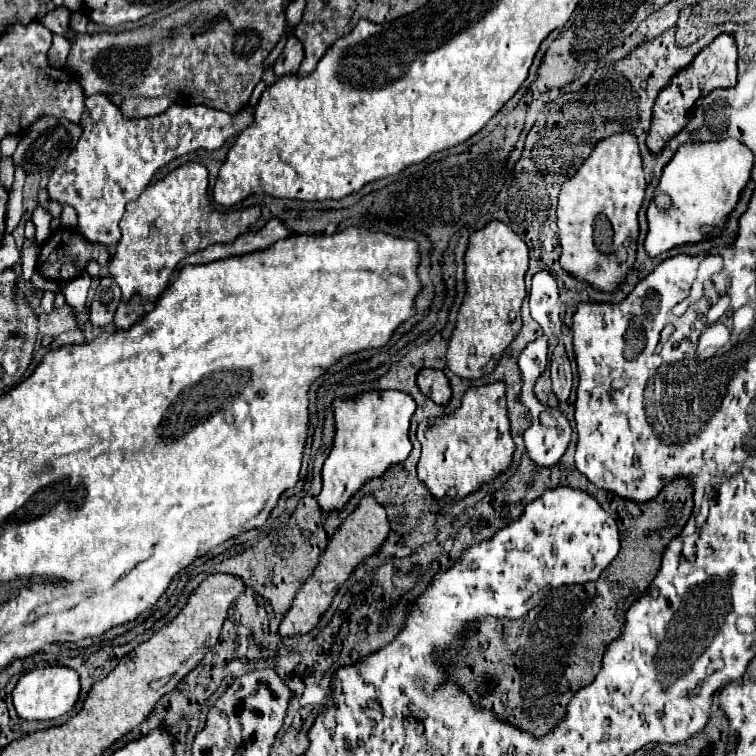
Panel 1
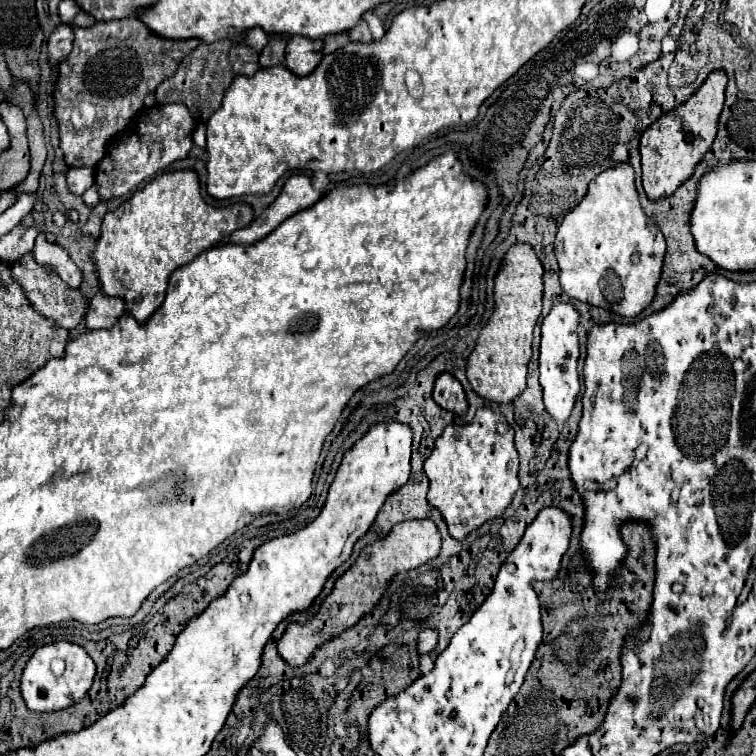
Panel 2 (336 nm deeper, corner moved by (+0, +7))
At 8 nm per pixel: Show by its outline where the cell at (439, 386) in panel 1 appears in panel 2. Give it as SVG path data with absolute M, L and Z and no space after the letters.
M443 372L443 374L437 376L435 388L433 388L433 400L441 408L445 408L445 410L449 410L449 412L453 412L457 416L467 412L467 400L465 400L463 386L449 372Z

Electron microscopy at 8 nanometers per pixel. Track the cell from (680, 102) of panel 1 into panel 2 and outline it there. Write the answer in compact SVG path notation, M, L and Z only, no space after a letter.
M715 70L697 88L697 92L671 112L665 112L655 120L641 136L641 164L643 164L643 188L651 200L673 194L695 170L699 160L711 148L717 134L717 120L725 102L727 74Z

